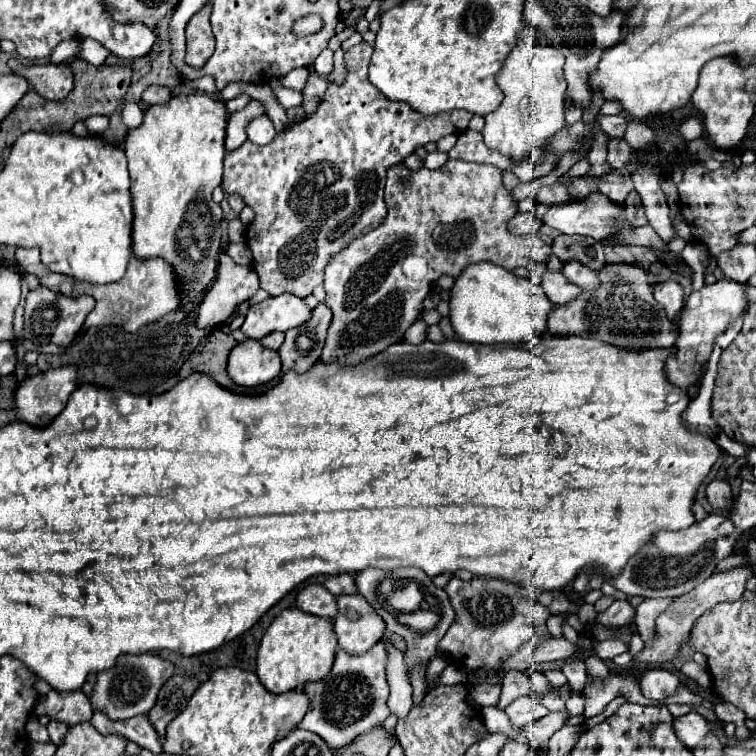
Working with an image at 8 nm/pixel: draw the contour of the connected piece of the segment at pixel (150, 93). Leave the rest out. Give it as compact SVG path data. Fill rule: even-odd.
M149 86L143 92L143 100L149 104L165 104L165 102L169 102L171 96L173 96L171 88L165 88L165 86Z

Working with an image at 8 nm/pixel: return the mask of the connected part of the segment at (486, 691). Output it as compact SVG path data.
M477 684L469 686L469 692L475 700L475 704L479 706L497 706L499 694L501 694L501 686L491 686L491 684Z

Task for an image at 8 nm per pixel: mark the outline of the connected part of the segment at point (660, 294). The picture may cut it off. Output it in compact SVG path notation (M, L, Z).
M675 280L659 282L655 286L655 298L665 308L669 318L677 318L679 316L679 312L683 308L683 288L681 288L679 282L675 282Z

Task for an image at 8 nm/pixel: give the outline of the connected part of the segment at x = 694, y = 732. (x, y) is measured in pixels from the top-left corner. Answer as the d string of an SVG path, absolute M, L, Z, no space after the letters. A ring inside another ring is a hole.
M689 712L685 716L675 718L673 728L675 728L677 738L683 742L683 746L687 746L691 750L697 748L697 744L709 734L707 720L697 712Z

